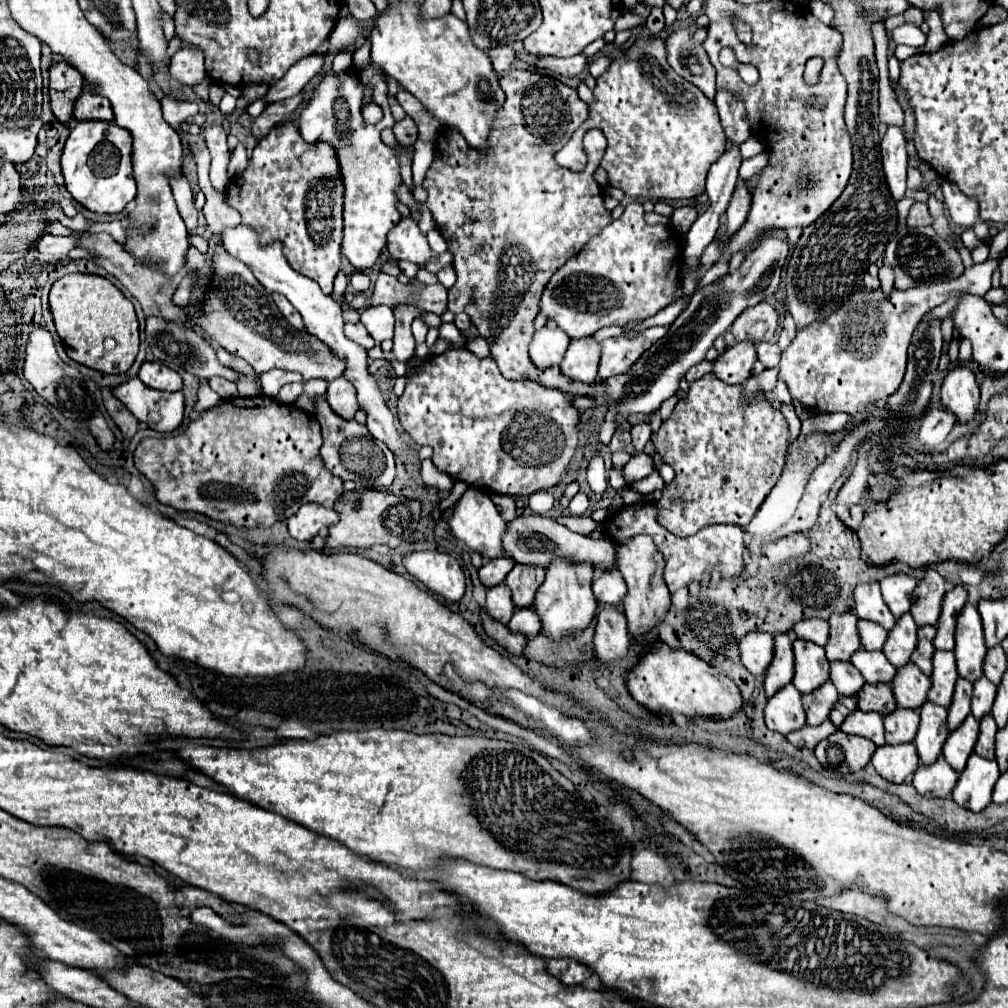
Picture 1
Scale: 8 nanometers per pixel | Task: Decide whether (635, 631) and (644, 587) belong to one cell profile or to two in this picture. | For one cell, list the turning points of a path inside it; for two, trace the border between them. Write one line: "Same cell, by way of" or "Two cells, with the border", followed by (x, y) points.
Same cell, by way of (636, 609)

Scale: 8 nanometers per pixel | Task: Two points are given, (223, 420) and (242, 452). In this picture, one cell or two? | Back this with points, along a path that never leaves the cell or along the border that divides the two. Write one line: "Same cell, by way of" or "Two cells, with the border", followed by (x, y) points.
Same cell, by way of (242, 451)

